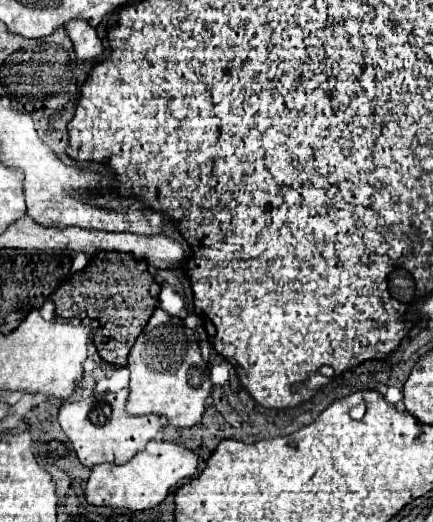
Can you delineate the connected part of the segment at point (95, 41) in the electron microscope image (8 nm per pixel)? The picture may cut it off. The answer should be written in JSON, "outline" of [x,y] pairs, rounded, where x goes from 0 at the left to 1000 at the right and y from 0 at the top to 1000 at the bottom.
{"outline":[[[189,38],[152,42],[148,57],[162,69],[162,77],[171,84],[171,100],[176,100],[180,111],[212,115],[212,111],[222,111],[222,107],[231,107],[240,100],[236,80],[222,69],[222,57],[203,42],[189,42]]]}

